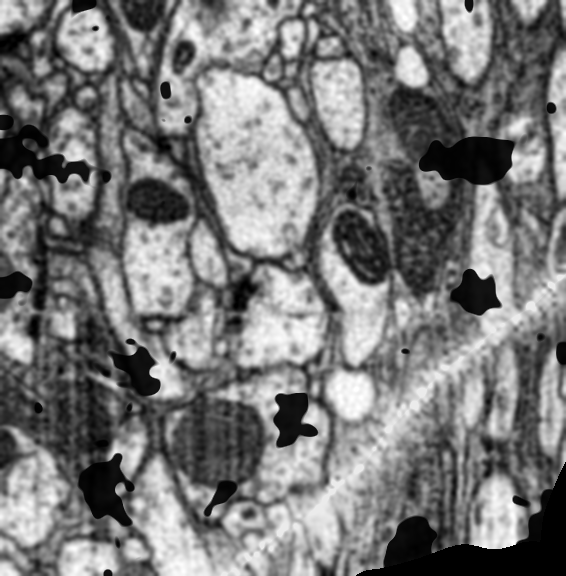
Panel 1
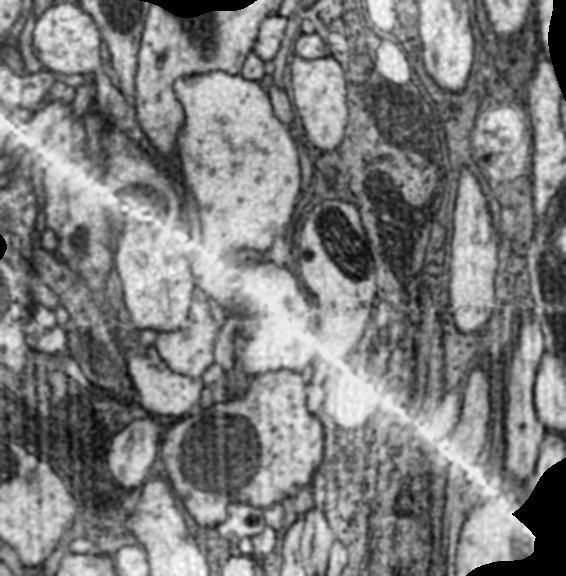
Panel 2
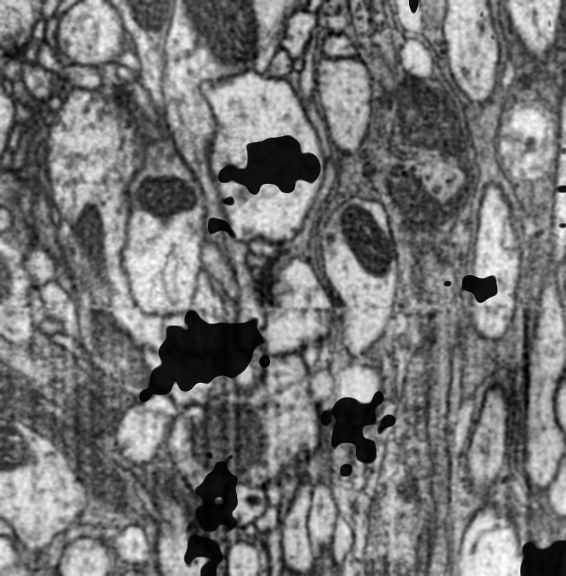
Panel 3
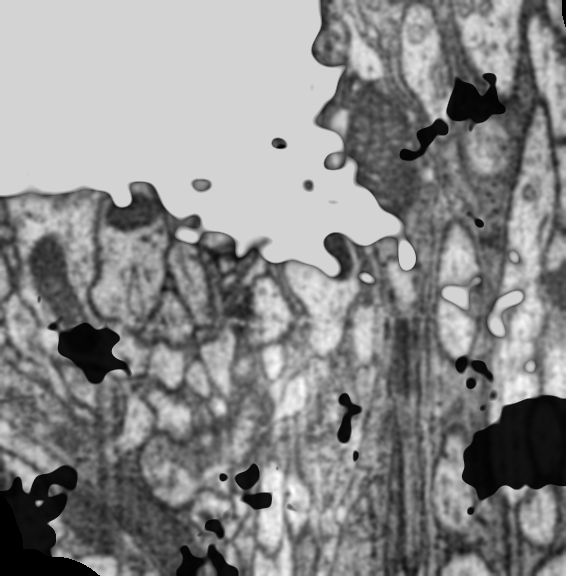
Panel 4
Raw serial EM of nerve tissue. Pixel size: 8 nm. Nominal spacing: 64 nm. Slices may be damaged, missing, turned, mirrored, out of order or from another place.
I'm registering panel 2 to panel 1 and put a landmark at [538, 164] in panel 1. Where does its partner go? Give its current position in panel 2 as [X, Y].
[519, 158]

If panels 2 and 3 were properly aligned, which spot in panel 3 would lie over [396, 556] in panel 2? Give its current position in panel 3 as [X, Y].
[400, 543]

